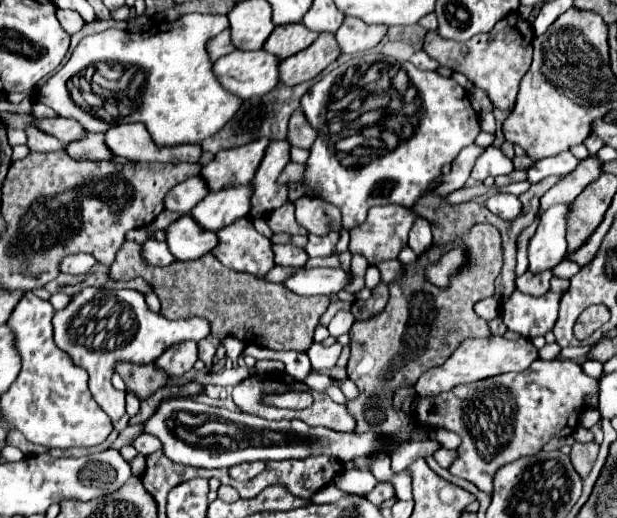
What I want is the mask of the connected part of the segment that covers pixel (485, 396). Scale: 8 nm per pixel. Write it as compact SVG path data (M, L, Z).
M537 359L523 373L505 373L505 375L483 379L471 385L459 385L453 391L441 393L437 397L423 397L419 399L415 419L423 427L449 429L461 435L463 443L457 449L459 457L449 467L449 473L471 481L481 491L491 495L493 477L495 477L495 471L499 471L499 467L513 463L515 459L539 453L541 447L553 437L569 437L577 427L579 415L587 409L597 409L597 403L599 403L597 397L599 397L599 381L585 375L579 363L569 359L553 359L553 361Z

